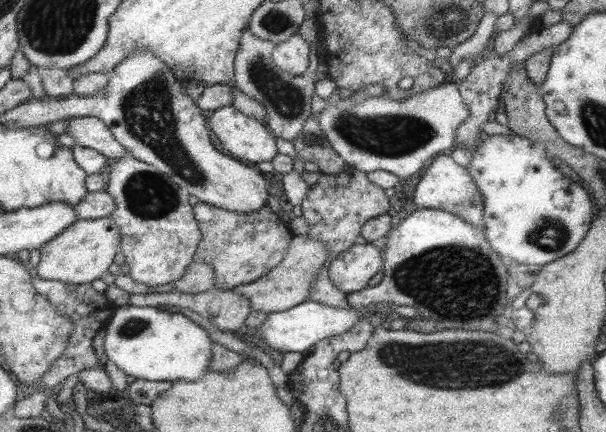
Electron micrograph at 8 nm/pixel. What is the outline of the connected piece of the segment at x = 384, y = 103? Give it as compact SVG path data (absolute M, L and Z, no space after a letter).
M451 83L437 85L416 96L397 101L393 101L387 94L372 96L358 103L349 102L349 97L341 98L337 105L328 103L327 107L312 117L315 117L332 149L347 166L367 174L378 170L387 171L405 179L425 167L425 161L431 165L438 156L449 151L455 145L457 131L460 131L461 124L469 119L469 115L471 111L460 93L459 85Z

